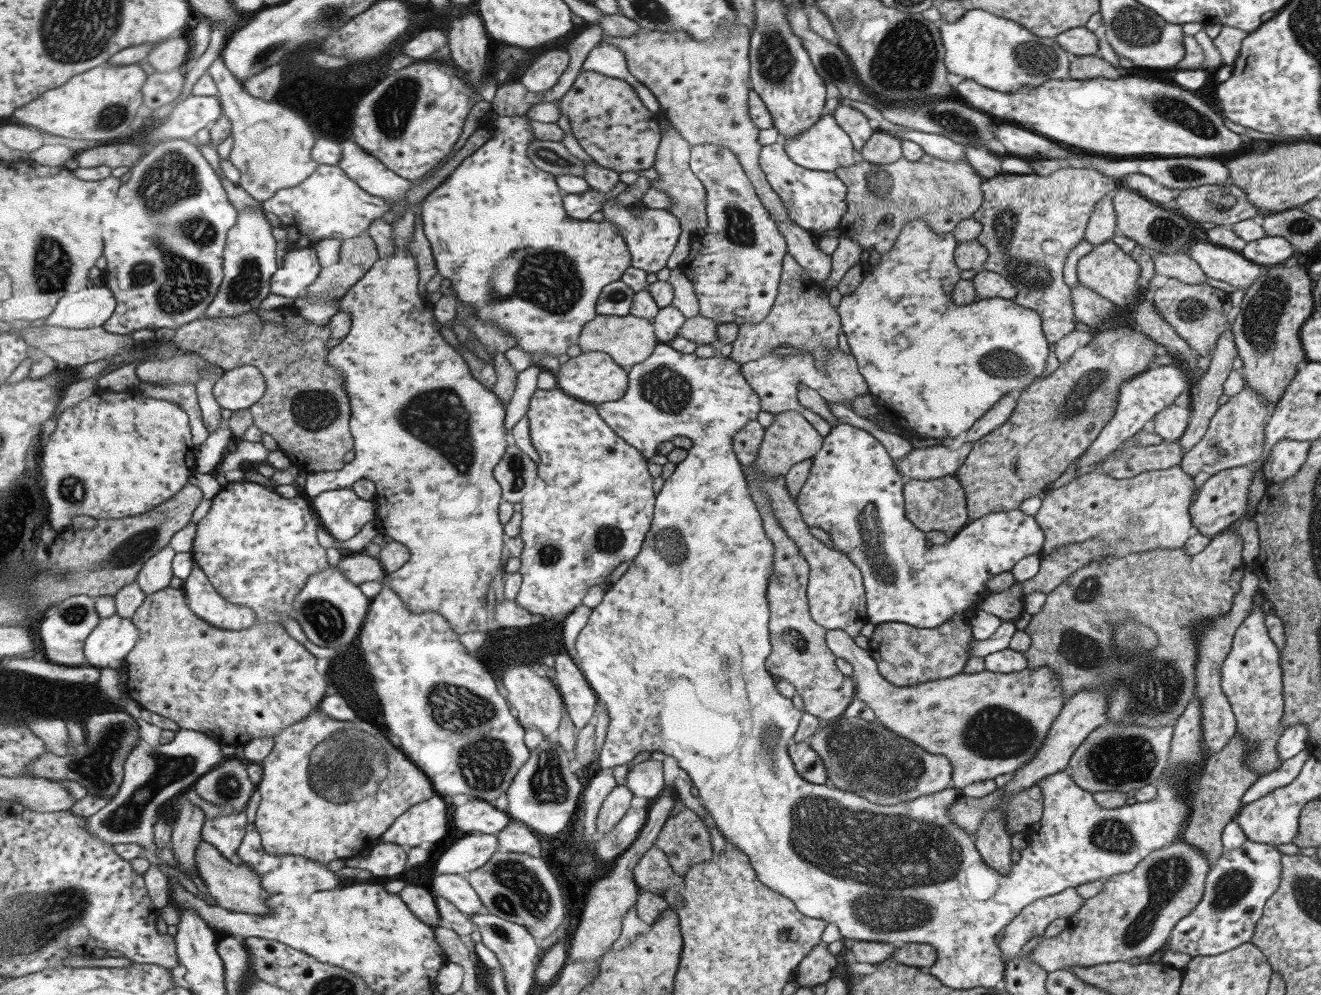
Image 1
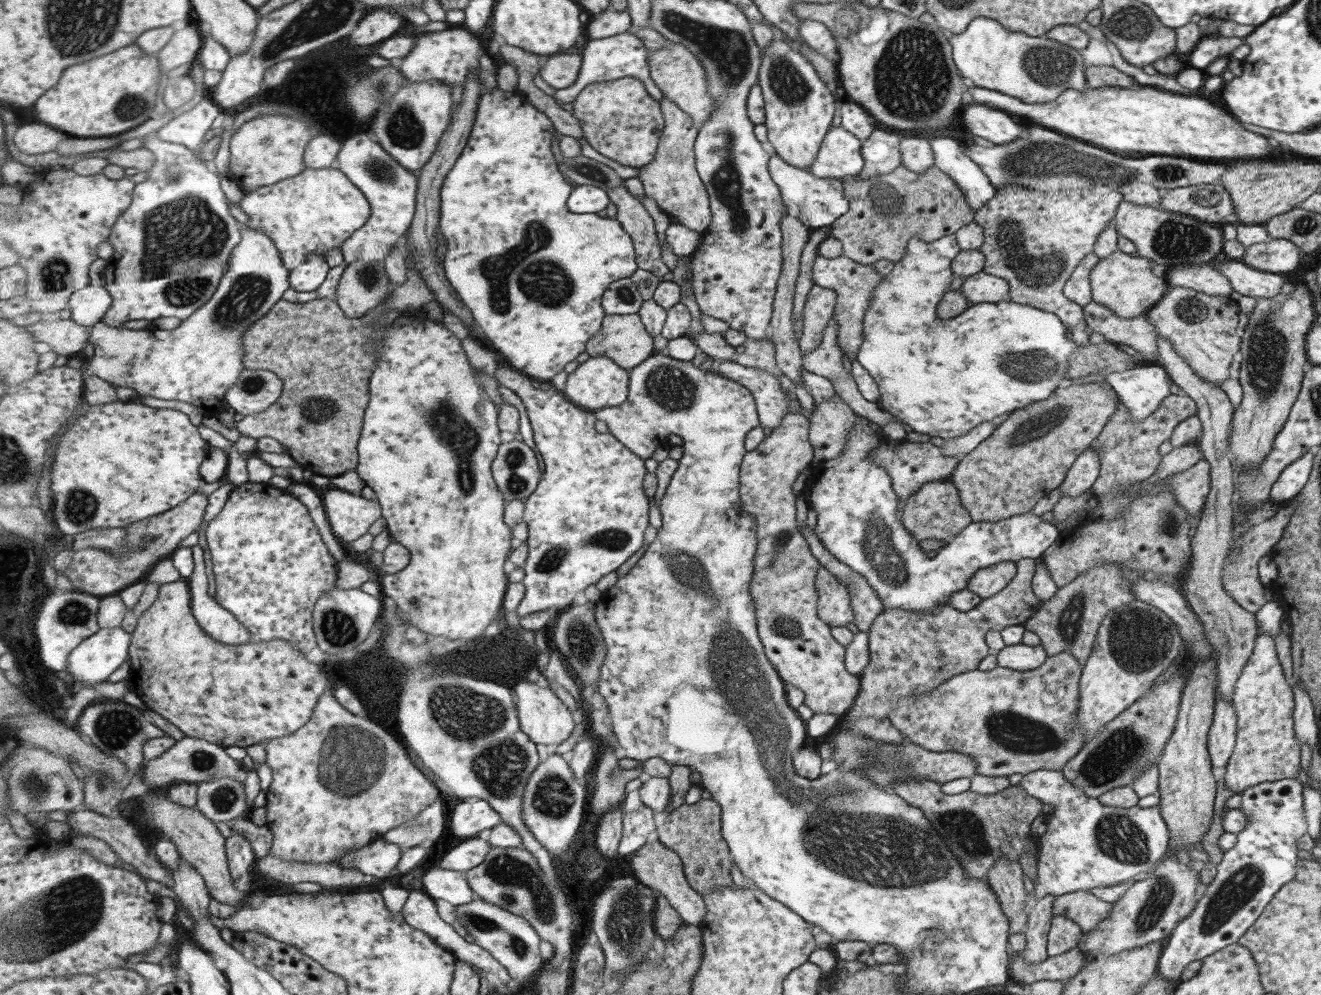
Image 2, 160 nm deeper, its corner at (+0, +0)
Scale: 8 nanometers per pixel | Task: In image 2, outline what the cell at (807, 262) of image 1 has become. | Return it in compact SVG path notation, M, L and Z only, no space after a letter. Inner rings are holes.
M816 253L812 264L812 284L817 288L829 289L836 295L837 300L835 300L832 313L833 321L837 325L836 345L840 350L840 355L845 355L848 361L855 359L855 353L863 342L863 338L861 338L863 315L867 311L871 293L875 291L876 284L879 284L883 277L873 269L873 265L854 263L842 254L833 259L828 259Z

